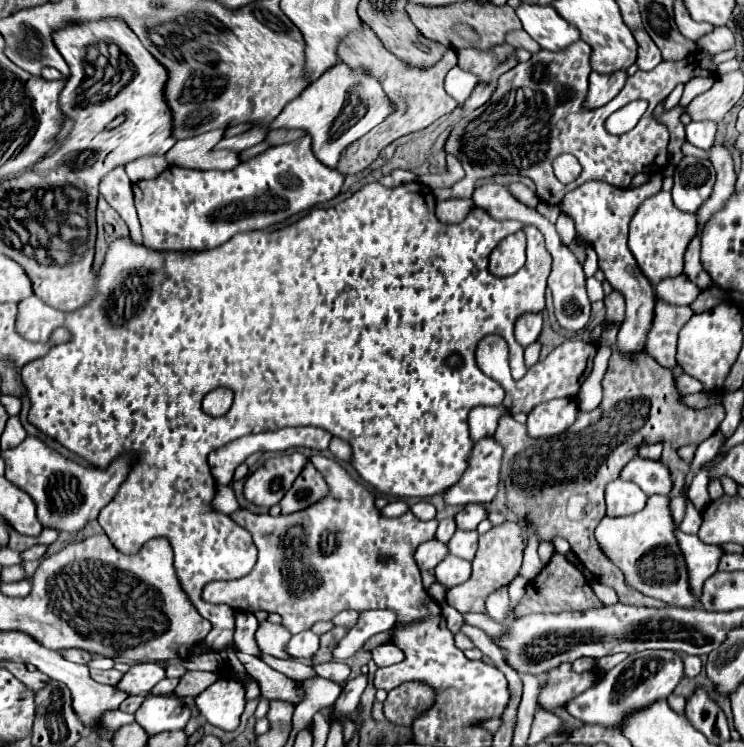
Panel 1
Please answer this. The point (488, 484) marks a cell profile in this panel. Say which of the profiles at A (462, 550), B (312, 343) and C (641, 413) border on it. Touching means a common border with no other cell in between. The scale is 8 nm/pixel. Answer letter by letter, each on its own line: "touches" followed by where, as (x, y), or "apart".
A: apart
B: touches (464, 471)
C: touches (502, 457)

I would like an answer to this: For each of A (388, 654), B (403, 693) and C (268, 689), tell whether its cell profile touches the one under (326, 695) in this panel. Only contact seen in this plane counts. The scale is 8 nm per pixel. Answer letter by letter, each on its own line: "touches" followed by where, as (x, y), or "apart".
A: apart
B: apart
C: touches (304, 695)

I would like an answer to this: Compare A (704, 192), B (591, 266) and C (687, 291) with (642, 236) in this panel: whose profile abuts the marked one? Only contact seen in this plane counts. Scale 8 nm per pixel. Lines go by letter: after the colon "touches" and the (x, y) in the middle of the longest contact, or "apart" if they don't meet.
A: touches (677, 207)
B: apart
C: touches (669, 277)

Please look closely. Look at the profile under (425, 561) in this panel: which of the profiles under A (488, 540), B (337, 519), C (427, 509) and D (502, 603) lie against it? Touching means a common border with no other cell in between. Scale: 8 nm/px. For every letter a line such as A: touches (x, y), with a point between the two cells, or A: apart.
A: apart
B: touches (415, 552)
C: apart
D: apart

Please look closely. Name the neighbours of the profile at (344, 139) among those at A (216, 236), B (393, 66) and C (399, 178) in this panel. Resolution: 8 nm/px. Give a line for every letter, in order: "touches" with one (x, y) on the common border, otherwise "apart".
A: touches (315, 154)
B: touches (384, 94)
C: apart

